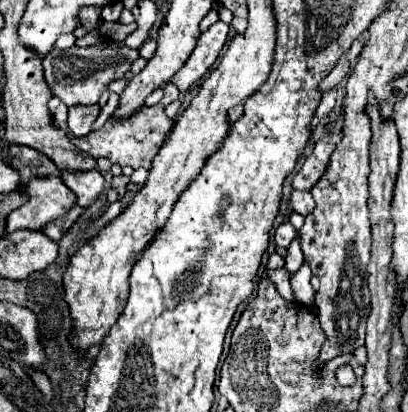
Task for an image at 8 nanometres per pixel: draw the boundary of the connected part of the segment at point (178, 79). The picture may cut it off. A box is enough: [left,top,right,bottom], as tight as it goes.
[170,22,228,92]

